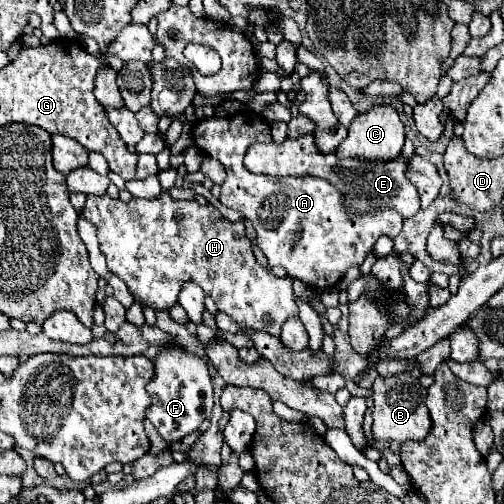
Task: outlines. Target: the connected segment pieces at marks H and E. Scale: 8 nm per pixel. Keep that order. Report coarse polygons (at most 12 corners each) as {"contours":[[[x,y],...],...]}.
{"contours":[[[86,198],[108,268],[170,310],[196,282],[244,332],[298,316],[290,278],[214,206]],[[314,136],[256,142],[244,164],[254,174],[330,180],[350,212],[390,206],[404,218],[420,210],[390,164],[338,160],[314,148]]]}

